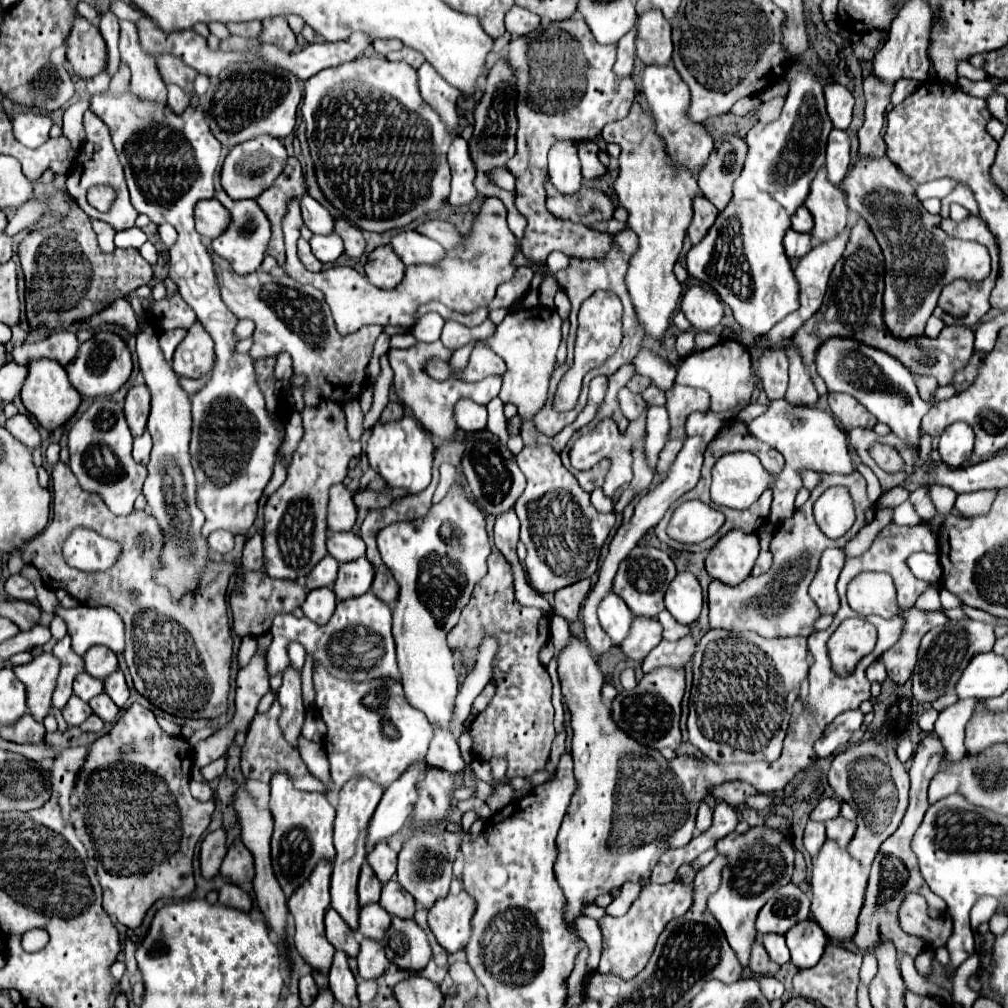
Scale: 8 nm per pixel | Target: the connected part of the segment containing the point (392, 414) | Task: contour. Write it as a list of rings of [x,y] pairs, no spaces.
[[[393,401],[393,403],[387,403],[387,407],[383,409],[381,413],[381,423],[387,423],[387,421],[397,421],[403,417],[403,403],[401,401]]]

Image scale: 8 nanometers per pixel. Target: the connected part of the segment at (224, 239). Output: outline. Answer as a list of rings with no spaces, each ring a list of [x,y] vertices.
[[[217,189],[217,191],[215,191],[215,199],[217,199],[225,209],[229,209],[229,213],[231,213],[231,223],[229,223],[229,227],[225,229],[223,235],[219,235],[217,239],[211,241],[211,249],[213,249],[221,259],[227,259],[237,275],[247,275],[247,273],[257,271],[259,265],[263,263],[267,245],[269,245],[269,239],[271,239],[271,223],[269,223],[267,215],[261,211],[261,207],[257,205],[255,199],[235,201],[235,199],[231,199],[223,189]]]

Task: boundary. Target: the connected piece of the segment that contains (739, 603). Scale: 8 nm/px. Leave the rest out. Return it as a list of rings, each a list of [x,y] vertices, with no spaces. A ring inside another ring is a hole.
[[[853,471],[849,477],[823,475],[823,483],[811,491],[809,501],[803,507],[795,509],[795,515],[791,519],[785,519],[785,523],[781,523],[777,533],[773,535],[771,553],[775,557],[775,563],[765,575],[749,577],[737,587],[729,587],[721,581],[713,581],[709,585],[711,627],[731,629],[731,631],[755,631],[763,637],[793,637],[793,635],[809,637],[815,631],[815,621],[821,617],[815,601],[809,597],[809,585],[819,567],[821,553],[827,547],[845,547],[845,543],[873,519],[873,511],[875,507],[869,503],[869,499],[865,501],[865,479],[861,477],[861,473]],[[833,485],[847,485],[857,511],[857,521],[853,529],[849,529],[849,533],[843,535],[841,539],[827,539],[813,519],[813,503],[827,487]]]

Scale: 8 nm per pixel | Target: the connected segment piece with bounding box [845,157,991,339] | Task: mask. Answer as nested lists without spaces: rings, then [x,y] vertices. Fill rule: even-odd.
[[[857,157],[853,171],[845,179],[845,189],[847,189],[849,207],[869,223],[869,227],[885,255],[885,297],[883,297],[885,315],[883,315],[883,319],[885,319],[885,325],[889,327],[889,331],[893,331],[893,335],[903,337],[903,339],[909,339],[913,335],[923,335],[925,321],[937,307],[937,297],[939,297],[943,285],[947,285],[959,277],[969,279],[969,281],[981,281],[989,275],[991,259],[989,259],[987,249],[973,241],[953,239],[945,231],[941,231],[941,227],[939,227],[941,217],[931,215],[921,207],[921,203],[915,199],[913,185],[901,173],[901,169],[897,169],[889,159],[861,161]]]

